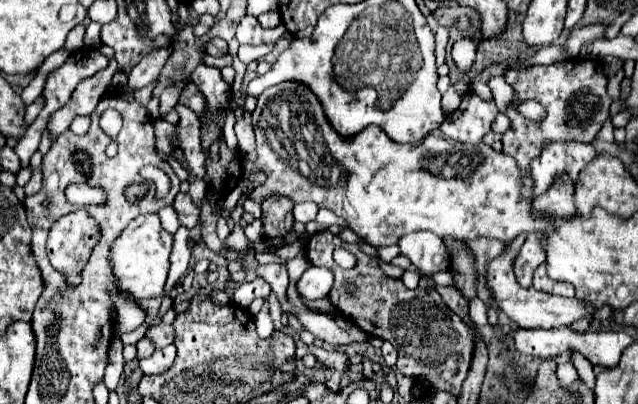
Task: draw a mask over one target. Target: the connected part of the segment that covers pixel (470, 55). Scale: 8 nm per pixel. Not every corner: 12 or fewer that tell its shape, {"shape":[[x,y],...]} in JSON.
{"shape":[[476,39],[456,41],[452,59],[460,71],[472,67]]}

